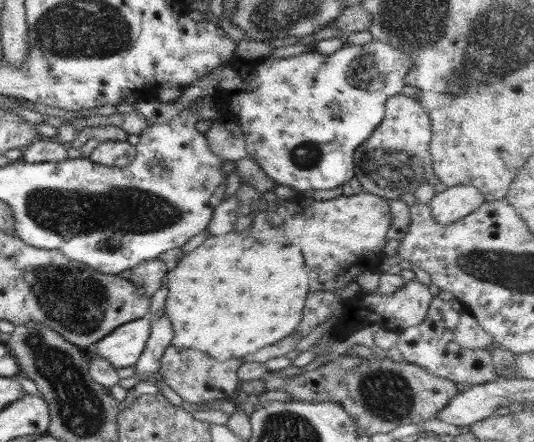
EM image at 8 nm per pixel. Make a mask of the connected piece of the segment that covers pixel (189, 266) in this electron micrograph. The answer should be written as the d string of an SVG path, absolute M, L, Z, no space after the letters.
M233 230L225 235L219 235L207 238L207 241L203 245L197 247L193 253L185 255L179 265L171 271L168 271L165 279L166 286L167 281L169 281L169 299L165 302L165 313L169 319L169 323L173 325L175 329L175 335L172 339L172 345L177 347L184 347L185 349L199 349L203 351L209 357L219 361L227 361L231 357L241 357L241 355L249 355L249 353L255 353L257 349L265 347L265 345L271 345L271 343L277 343L279 339L285 339L287 335L291 335L296 331L297 326L301 324L301 319L303 318L303 307L305 307L305 299L307 299L307 293L309 293L309 267L305 264L305 259L301 248L295 245L289 245L287 247L281 247L279 243L269 243L269 241L259 241L249 237L250 233L247 230L238 231Z

